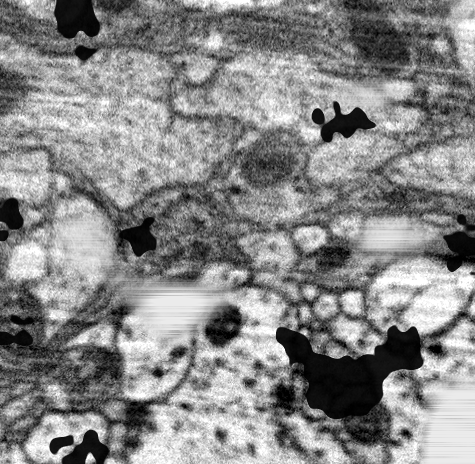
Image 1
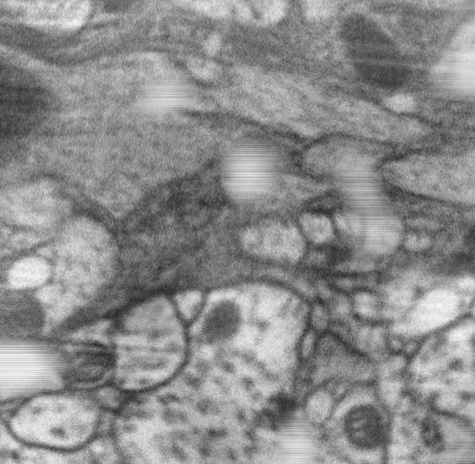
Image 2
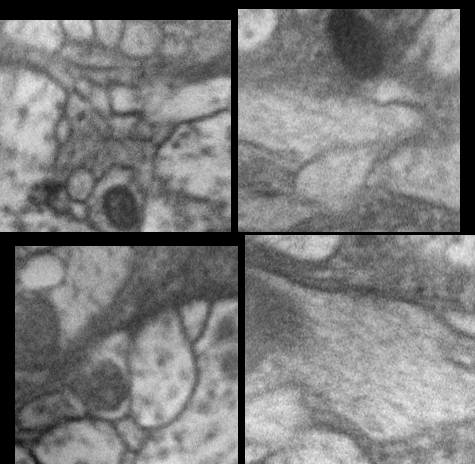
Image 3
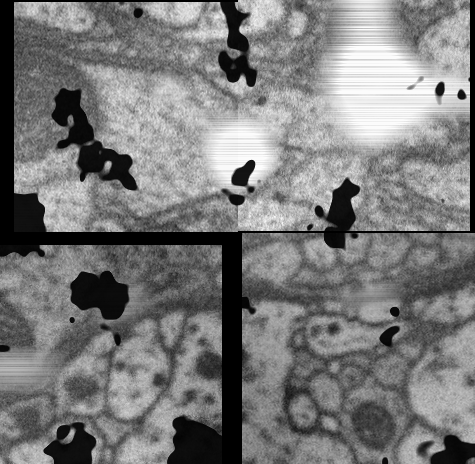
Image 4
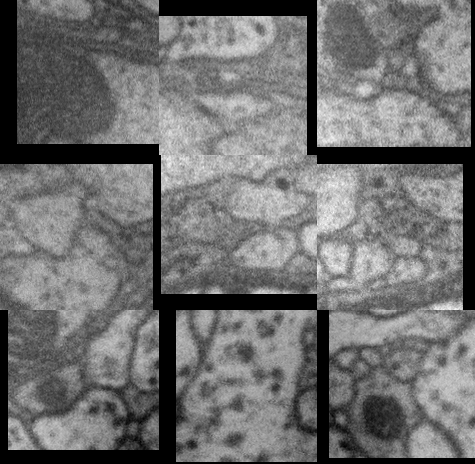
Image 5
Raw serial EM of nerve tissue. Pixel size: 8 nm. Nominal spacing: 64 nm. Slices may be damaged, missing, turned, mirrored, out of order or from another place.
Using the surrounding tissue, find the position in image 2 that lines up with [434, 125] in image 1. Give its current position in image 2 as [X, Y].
[426, 135]

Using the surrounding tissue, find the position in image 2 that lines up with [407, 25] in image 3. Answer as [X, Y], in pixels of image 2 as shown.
[428, 48]

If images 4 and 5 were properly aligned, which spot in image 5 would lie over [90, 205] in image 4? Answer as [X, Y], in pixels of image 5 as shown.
[70, 212]

